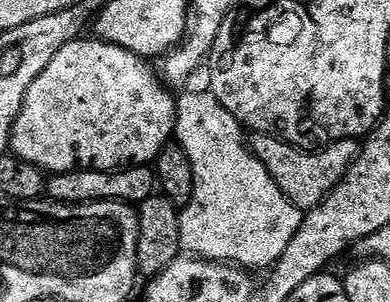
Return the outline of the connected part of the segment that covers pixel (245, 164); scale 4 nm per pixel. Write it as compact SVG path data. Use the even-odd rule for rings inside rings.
M210 92L187 94L178 99L175 107L175 138L185 148L195 173L195 191L190 202L182 207L179 215L179 245L188 255L205 258L208 262L234 264L248 271L266 271L283 257L289 240L303 223L299 207L283 195L269 176L265 164L253 153L250 145L243 142L244 127L215 99Z

